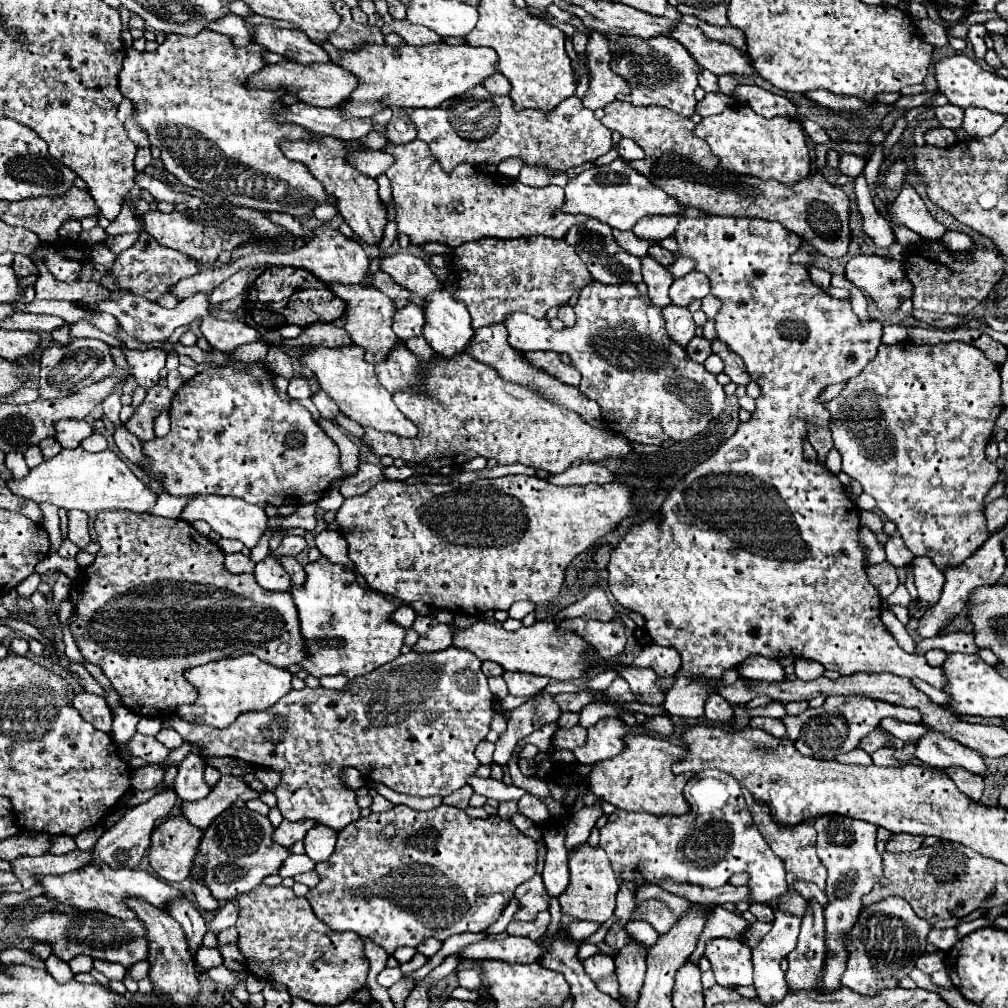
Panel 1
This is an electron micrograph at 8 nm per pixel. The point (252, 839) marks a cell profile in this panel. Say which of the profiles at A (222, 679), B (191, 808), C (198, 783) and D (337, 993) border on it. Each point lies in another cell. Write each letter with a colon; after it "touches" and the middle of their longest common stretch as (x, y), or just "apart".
A: apart
B: touches (216, 816)
C: apart
D: touches (250, 891)

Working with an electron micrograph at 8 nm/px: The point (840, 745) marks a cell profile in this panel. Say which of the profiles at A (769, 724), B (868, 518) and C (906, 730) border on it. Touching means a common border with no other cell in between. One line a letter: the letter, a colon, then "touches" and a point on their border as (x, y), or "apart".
A: touches (784, 726)
B: apart
C: touches (900, 720)

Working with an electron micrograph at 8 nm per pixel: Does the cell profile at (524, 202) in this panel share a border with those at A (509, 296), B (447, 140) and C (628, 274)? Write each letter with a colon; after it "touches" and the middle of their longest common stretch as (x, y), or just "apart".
A: touches (508, 238)
B: touches (438, 159)
C: touches (572, 226)

